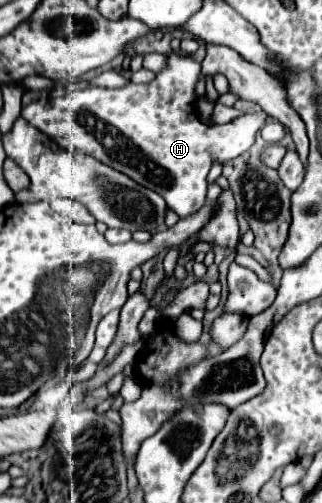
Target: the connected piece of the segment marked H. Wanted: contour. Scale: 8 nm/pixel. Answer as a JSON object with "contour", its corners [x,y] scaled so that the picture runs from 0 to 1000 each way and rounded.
{"contour":[[[537,103],[519,135],[469,167],[401,167],[388,175],[283,171],[202,191],[115,195],[65,219],[109,254],[158,270],[208,298],[258,298],[320,326],[394,346],[438,370],[500,386],[562,433],[637,406],[643,346],[668,318],[686,326],[736,314],[792,282],[798,258],[823,247],[817,219],[748,227],[686,250],[643,250],[606,223],[606,163],[624,127]]]}

